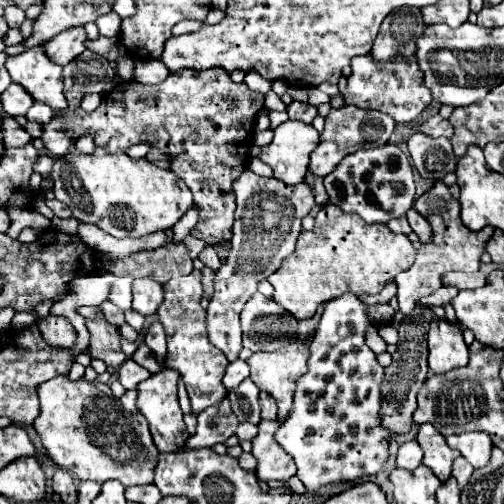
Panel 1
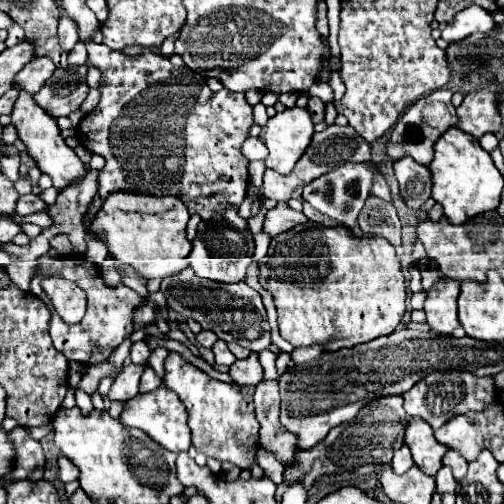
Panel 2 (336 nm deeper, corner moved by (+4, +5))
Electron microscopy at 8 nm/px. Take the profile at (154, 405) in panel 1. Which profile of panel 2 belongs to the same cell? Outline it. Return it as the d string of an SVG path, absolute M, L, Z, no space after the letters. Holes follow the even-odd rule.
M160 386L148 394L138 394L132 400L126 400L124 410L120 414L120 420L124 422L124 426L134 426L144 430L152 440L156 440L170 452L182 452L190 448L190 430L188 430L186 418L188 414L184 410L184 404L166 386Z

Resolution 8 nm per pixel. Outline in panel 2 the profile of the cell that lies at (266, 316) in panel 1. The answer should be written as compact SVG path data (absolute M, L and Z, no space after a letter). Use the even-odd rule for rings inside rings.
M188 266L180 274L164 278L162 292L166 296L168 308L176 310L184 318L194 318L196 322L202 324L202 328L210 328L224 342L238 342L240 346L244 342L244 348L254 352L262 352L272 344L270 324L266 318L266 308L262 304L262 298L256 290L246 286L244 280L232 286L224 286L220 282L208 282L204 278L196 278L192 268Z

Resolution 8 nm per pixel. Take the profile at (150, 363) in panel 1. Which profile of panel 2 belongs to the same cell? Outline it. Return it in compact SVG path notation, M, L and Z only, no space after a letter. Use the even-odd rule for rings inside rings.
M140 340L140 342L134 342L134 344L132 344L130 358L132 358L132 362L134 362L134 364L144 364L144 362L148 360L148 356L150 356L150 350L148 350L148 346L146 346L146 342L144 342L144 340Z

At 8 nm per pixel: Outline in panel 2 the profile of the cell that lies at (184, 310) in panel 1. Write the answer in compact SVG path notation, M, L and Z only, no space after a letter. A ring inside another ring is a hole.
M170 352L166 358L164 384L178 394L188 412L188 426L192 430L192 444L206 456L234 462L236 466L250 468L256 462L258 450L258 422L254 416L252 398L244 398L236 386L210 378L204 370L190 364L182 354Z

